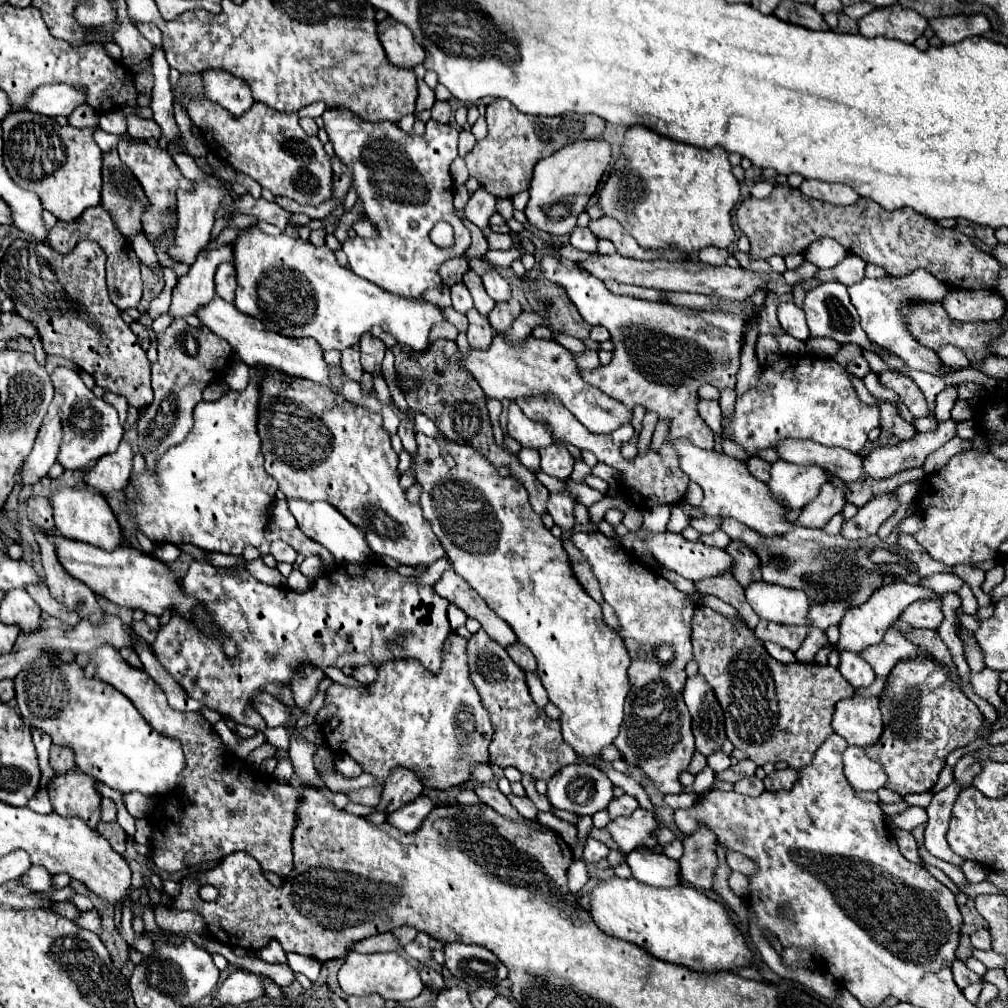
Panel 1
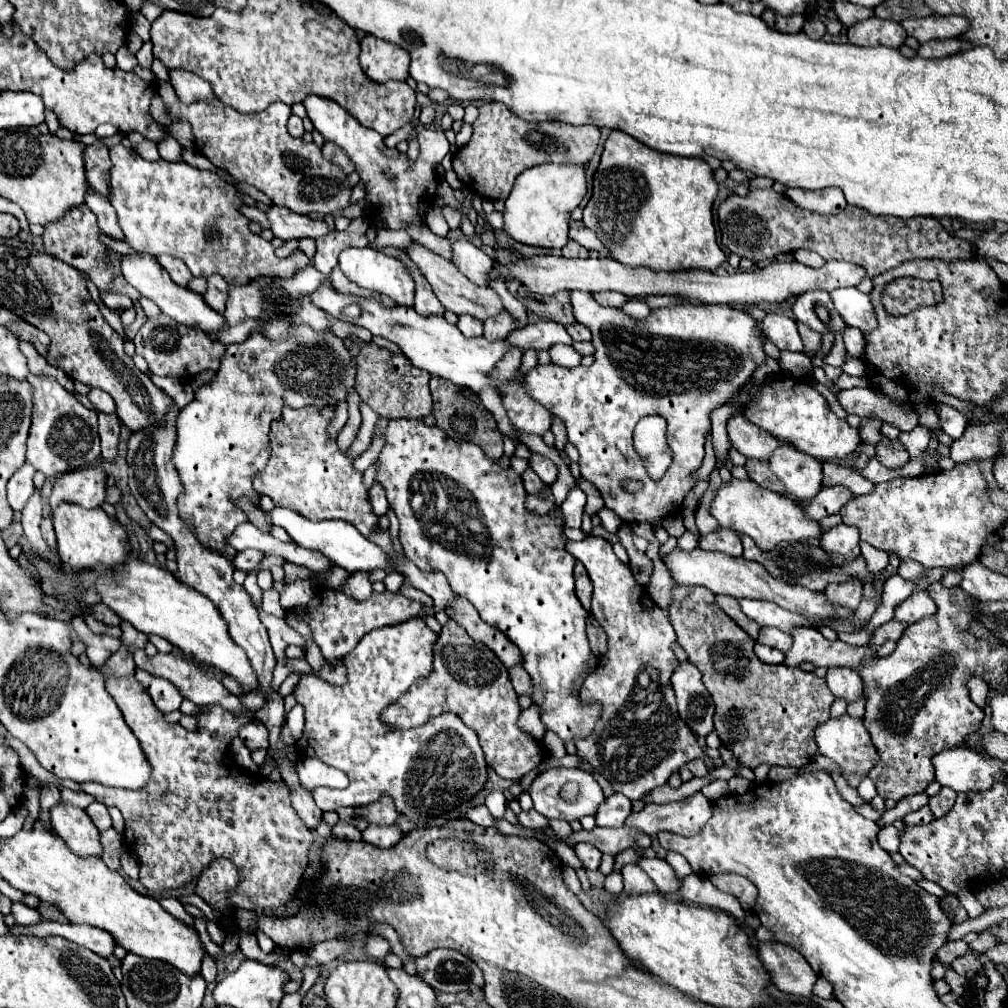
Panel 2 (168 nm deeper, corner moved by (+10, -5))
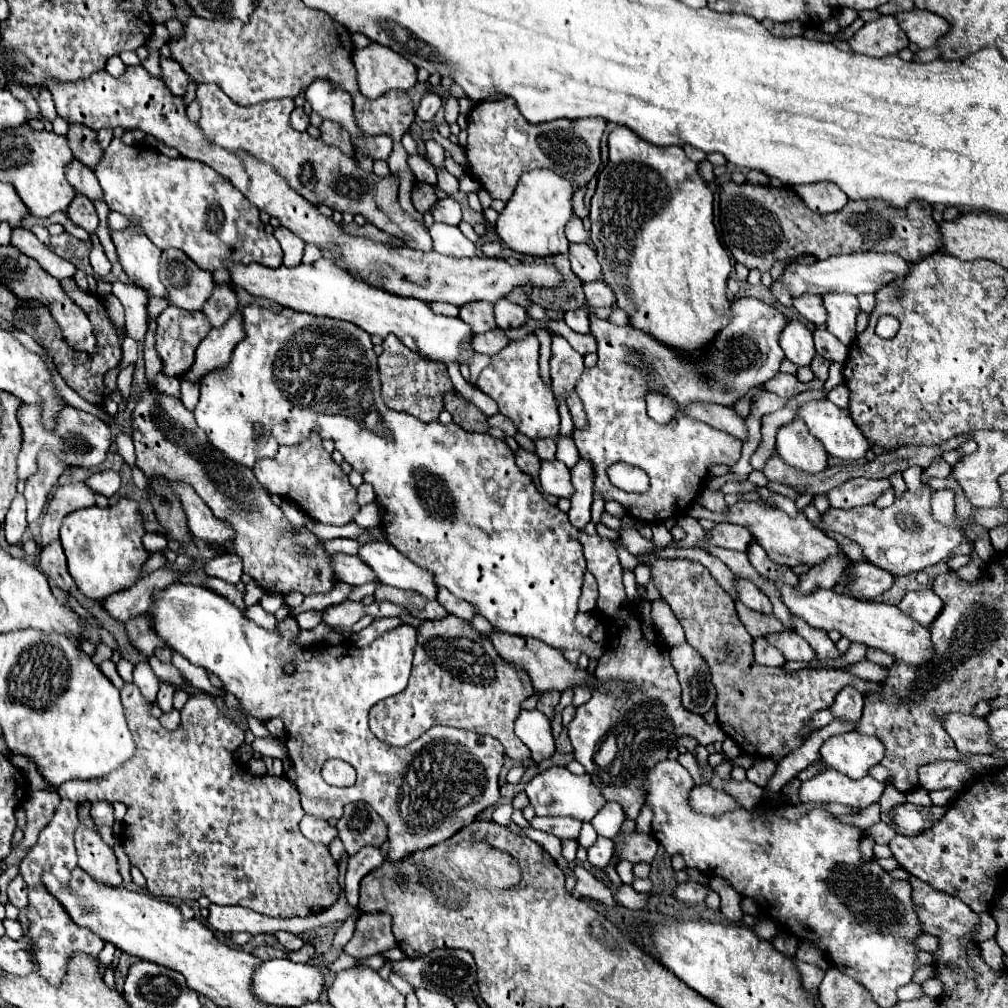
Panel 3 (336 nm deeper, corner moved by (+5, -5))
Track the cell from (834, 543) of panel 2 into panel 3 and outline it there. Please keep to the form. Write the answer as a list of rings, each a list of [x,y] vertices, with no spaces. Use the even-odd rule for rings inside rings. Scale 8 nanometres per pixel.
[[[834,555],[828,561],[824,561],[822,565],[816,565],[810,571],[806,571],[804,575],[800,575],[800,583],[794,589],[800,595],[808,595],[816,589],[832,589],[840,581],[846,565],[848,565],[848,559],[844,555]]]

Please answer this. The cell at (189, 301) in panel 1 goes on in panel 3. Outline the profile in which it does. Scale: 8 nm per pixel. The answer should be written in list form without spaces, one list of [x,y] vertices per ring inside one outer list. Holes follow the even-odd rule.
[[[112,139],[94,173],[108,207],[128,219],[136,217],[136,225],[160,249],[176,247],[206,271],[222,269],[222,259],[242,265],[252,261],[266,267],[282,265],[280,243],[264,231],[258,207],[226,177],[200,161],[170,159],[154,149],[142,151],[142,145],[124,145],[120,139]]]

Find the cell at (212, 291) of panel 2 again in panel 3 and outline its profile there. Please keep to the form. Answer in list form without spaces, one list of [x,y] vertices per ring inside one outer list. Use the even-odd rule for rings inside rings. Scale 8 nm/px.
[[[216,285],[214,293],[210,297],[210,301],[206,301],[202,313],[206,315],[206,319],[210,321],[212,327],[224,327],[226,321],[238,311],[238,301],[236,301],[236,293],[232,287],[228,285]]]

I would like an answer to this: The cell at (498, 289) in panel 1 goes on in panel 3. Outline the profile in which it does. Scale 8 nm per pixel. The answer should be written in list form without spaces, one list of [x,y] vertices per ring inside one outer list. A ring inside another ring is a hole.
[[[434,223],[428,227],[428,233],[432,237],[432,249],[442,255],[450,257],[476,257],[476,245],[468,241],[458,227]]]

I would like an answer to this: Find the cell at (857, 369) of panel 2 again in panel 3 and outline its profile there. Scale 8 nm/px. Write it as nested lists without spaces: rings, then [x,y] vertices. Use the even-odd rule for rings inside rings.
[[[816,329],[814,331],[814,345],[816,345],[816,353],[822,355],[828,361],[838,361],[844,363],[848,357],[848,347],[842,345],[830,331],[826,329]]]

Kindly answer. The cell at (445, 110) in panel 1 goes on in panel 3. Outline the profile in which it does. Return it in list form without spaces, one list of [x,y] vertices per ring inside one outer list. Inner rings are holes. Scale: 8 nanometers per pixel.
[[[426,93],[426,95],[422,97],[418,109],[416,109],[416,115],[418,115],[422,121],[432,121],[434,115],[436,115],[436,111],[440,109],[440,105],[442,105],[442,99],[440,99],[436,93]]]

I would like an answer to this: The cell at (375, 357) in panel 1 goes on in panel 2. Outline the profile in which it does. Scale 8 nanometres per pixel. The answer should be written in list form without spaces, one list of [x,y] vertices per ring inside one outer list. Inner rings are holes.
[[[373,341],[365,343],[357,357],[357,383],[355,389],[377,415],[383,415],[387,419],[419,419],[427,417],[431,409],[431,393],[429,393],[429,373],[423,369],[415,369],[405,355],[393,355],[383,347],[377,347]]]

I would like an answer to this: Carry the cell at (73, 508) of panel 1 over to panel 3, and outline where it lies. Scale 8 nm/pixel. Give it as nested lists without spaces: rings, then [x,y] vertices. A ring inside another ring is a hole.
[[[118,499],[118,503],[108,505],[104,509],[100,507],[86,507],[86,509],[78,509],[70,515],[64,517],[62,529],[60,529],[60,543],[64,547],[64,553],[68,557],[68,571],[72,575],[72,579],[76,581],[76,587],[94,601],[102,601],[106,597],[110,597],[112,593],[130,589],[142,573],[142,565],[146,563],[146,559],[150,557],[150,553],[144,549],[142,545],[142,535],[146,533],[144,529],[144,521],[142,515],[138,511],[138,503],[132,499]]]

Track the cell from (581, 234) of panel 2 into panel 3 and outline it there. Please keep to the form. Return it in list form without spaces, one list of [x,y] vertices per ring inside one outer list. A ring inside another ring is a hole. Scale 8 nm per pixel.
[[[572,215],[570,221],[566,223],[566,237],[568,237],[568,241],[570,243],[586,243],[588,235],[590,233],[582,227],[582,221],[576,215]]]

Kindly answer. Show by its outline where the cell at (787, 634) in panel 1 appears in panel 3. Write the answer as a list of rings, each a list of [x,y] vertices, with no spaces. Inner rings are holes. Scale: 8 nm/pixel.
[[[772,633],[766,639],[786,657],[786,661],[812,661],[816,657],[814,649],[798,637],[798,633]]]

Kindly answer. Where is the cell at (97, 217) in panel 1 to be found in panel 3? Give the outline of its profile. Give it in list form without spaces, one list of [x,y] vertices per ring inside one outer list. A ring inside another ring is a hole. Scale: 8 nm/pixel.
[[[76,193],[74,201],[70,203],[66,215],[80,227],[84,227],[88,233],[96,231],[98,227],[98,215],[96,215],[96,209],[92,205],[92,201],[88,197],[82,197],[80,193]]]

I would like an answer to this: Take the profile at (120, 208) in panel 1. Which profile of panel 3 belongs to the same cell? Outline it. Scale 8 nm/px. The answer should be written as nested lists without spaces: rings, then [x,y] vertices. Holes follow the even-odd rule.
[[[70,125],[66,139],[74,157],[82,161],[86,167],[94,169],[94,165],[98,163],[98,157],[102,157],[104,153],[96,139],[96,131],[86,129],[84,125]]]

